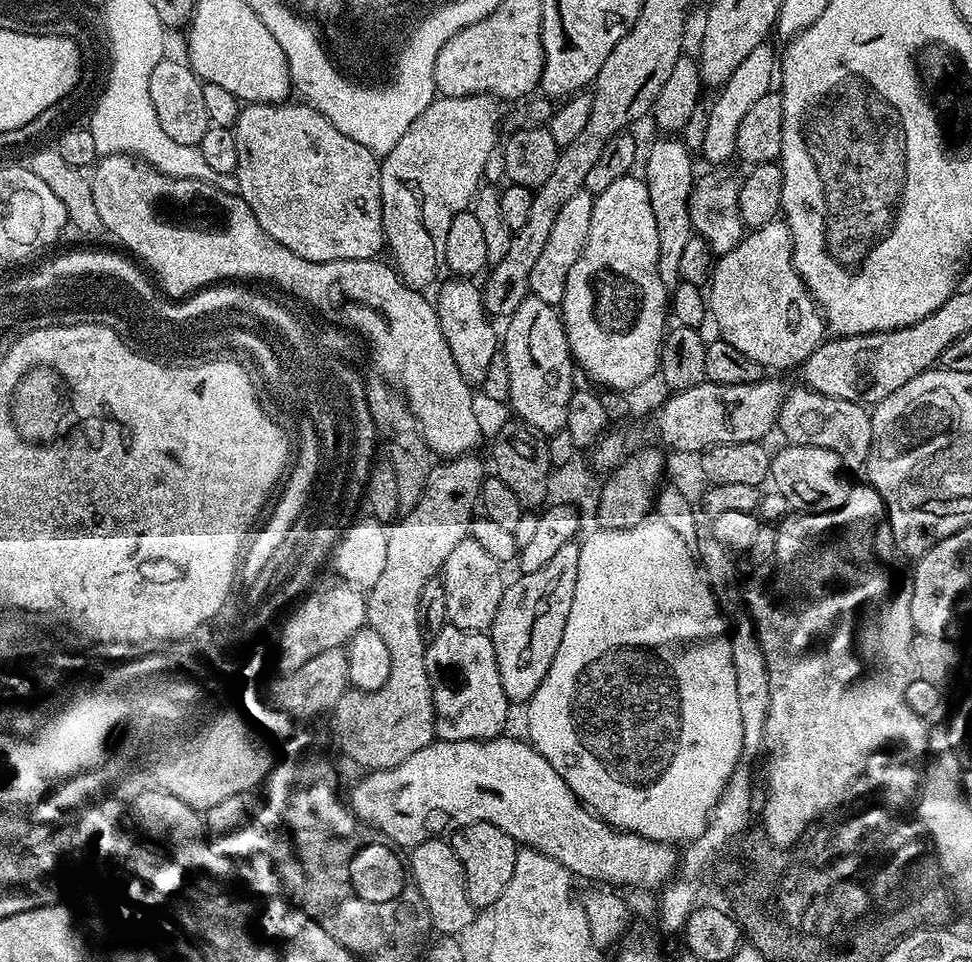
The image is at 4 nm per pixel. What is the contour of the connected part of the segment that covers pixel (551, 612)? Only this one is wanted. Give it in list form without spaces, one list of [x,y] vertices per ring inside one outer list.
[[[576,540],[566,542],[542,570],[525,572],[517,575],[517,580],[507,585],[502,594],[502,602],[498,602],[498,614],[494,614],[494,622],[490,635],[494,642],[494,658],[498,662],[498,674],[502,678],[502,690],[513,705],[527,705],[532,695],[542,686],[542,678],[548,676],[550,662],[554,662],[554,654],[558,654],[558,646],[562,642],[562,630],[566,630],[566,618],[570,618],[570,602],[574,602],[574,586],[578,586],[578,554],[580,544]]]

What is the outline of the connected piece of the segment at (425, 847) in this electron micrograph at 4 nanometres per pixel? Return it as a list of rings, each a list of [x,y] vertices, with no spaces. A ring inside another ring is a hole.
[[[447,839],[427,840],[411,849],[410,871],[412,881],[418,886],[418,894],[422,894],[422,902],[426,902],[430,922],[437,933],[456,936],[471,926],[472,919],[478,916],[478,912],[468,897],[462,862],[458,862],[458,854],[454,854]]]

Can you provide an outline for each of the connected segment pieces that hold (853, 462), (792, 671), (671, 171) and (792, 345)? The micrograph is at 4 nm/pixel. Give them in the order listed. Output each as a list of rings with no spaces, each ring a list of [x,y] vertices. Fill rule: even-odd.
[[[799,386],[787,393],[780,407],[778,432],[790,444],[818,446],[834,450],[840,456],[845,469],[863,469],[870,454],[872,437],[872,413],[865,405],[855,404],[842,398],[830,398],[807,386]]]
[[[867,482],[853,483],[848,490],[848,497],[838,510],[833,512],[796,512],[788,514],[781,524],[775,525],[774,554],[766,570],[752,585],[746,588],[747,611],[760,639],[762,654],[766,654],[766,670],[770,672],[770,710],[766,713],[766,738],[764,752],[768,756],[768,797],[764,800],[764,832],[768,835],[768,844],[777,848],[790,848],[800,843],[809,831],[816,813],[828,811],[835,804],[846,802],[855,805],[855,800],[863,796],[877,796],[881,805],[892,810],[904,810],[908,803],[915,801],[918,789],[922,784],[924,755],[929,755],[928,737],[925,717],[919,716],[907,705],[906,688],[914,677],[910,646],[914,629],[910,618],[911,591],[900,584],[892,584],[892,576],[872,557],[872,528],[881,527],[885,519],[884,503]]]
[[[660,138],[648,148],[648,157],[643,157],[642,179],[648,186],[650,210],[654,210],[654,226],[658,226],[658,278],[662,278],[664,287],[671,290],[680,283],[679,267],[681,255],[694,235],[690,222],[688,199],[692,193],[694,175],[692,176],[693,153],[680,138]]]
[[[783,219],[766,222],[766,226],[751,229],[734,246],[734,250],[723,253],[711,269],[710,283],[706,288],[706,299],[711,323],[716,323],[719,339],[730,342],[734,350],[754,358],[761,369],[799,369],[810,354],[826,339],[826,321],[813,300],[808,287],[797,274],[792,261],[792,235]]]

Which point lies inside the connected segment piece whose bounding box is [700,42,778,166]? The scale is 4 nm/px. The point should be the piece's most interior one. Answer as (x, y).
(755, 76)

